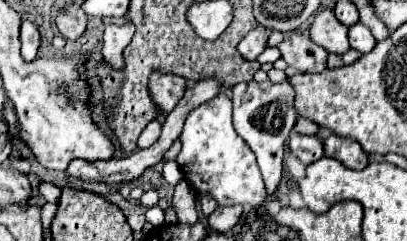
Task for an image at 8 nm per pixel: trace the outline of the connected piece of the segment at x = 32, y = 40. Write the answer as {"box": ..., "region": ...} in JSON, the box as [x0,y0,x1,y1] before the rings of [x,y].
{"box":[20,20,40,60],"region":[[[30,20],[22,22],[20,42],[22,42],[22,58],[24,60],[34,60],[36,52],[38,52],[38,46],[40,46],[40,32],[38,32],[38,26],[32,24]]]}

